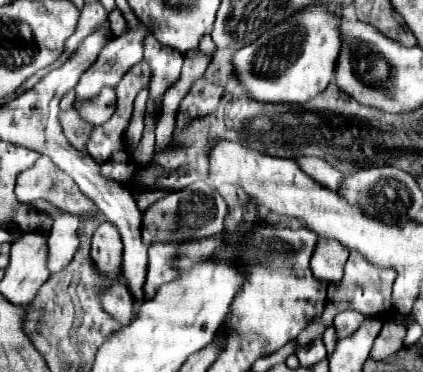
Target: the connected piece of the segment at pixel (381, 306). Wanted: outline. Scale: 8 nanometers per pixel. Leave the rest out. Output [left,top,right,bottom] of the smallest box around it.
[298,251,396,345]

